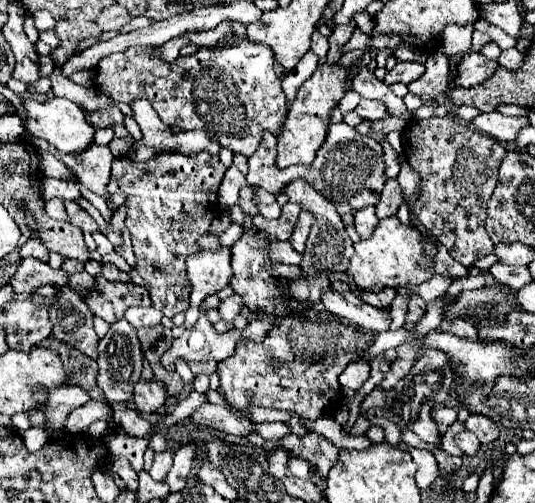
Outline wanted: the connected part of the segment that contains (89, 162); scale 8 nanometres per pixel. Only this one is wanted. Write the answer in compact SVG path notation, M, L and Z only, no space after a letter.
M94 143L88 147L88 151L76 155L56 153L54 157L60 159L86 189L100 195L106 203L110 201L110 195L106 191L106 179L110 179L110 163L114 161L114 157L108 147L100 147Z

